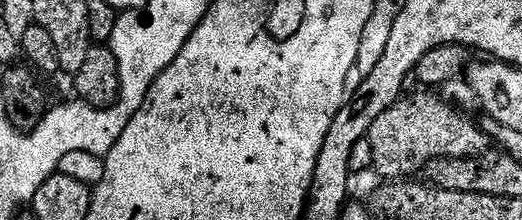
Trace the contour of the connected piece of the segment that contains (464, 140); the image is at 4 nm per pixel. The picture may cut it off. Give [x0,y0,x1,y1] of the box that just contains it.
[369,92,492,180]

